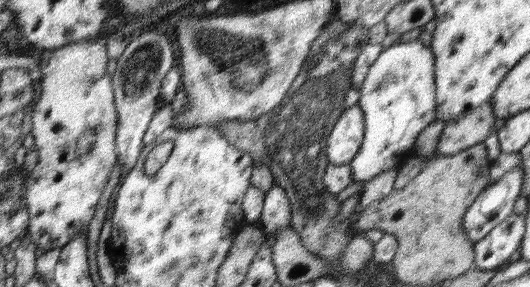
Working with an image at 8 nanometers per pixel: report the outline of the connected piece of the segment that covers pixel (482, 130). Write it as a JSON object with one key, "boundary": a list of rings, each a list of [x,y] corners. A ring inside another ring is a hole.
{"boundary":[[[490,101],[463,116],[450,119],[444,123],[438,153],[446,156],[457,155],[477,144],[483,144],[496,131],[495,121],[496,111]]]}

